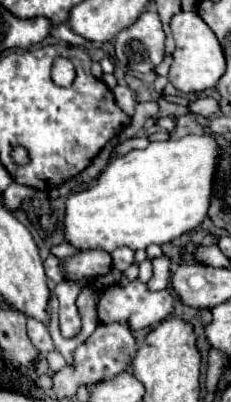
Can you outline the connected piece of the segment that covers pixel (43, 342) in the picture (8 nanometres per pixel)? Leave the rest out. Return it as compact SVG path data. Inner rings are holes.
M32 317L28 319L28 337L32 339L34 347L42 355L46 355L46 353L50 353L54 349L54 343L52 343L52 337L48 333L48 327L38 319L32 319Z

